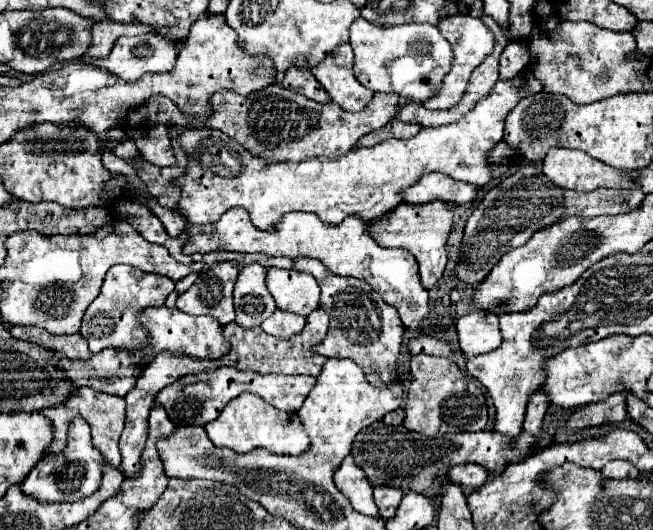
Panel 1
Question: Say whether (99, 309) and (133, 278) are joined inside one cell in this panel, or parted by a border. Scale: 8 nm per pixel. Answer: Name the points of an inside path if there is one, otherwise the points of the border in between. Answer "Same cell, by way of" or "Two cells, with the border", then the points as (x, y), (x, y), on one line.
Same cell, by way of (117, 295)

